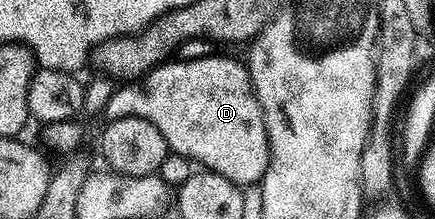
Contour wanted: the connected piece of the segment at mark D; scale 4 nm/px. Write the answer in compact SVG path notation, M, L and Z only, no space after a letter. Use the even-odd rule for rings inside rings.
M204 56L198 60L170 59L145 73L139 82L117 86L103 113L106 121L119 118L143 118L156 126L170 152L192 160L194 165L219 174L238 186L256 185L264 180L269 165L269 139L259 98L253 89L248 67L229 56Z

